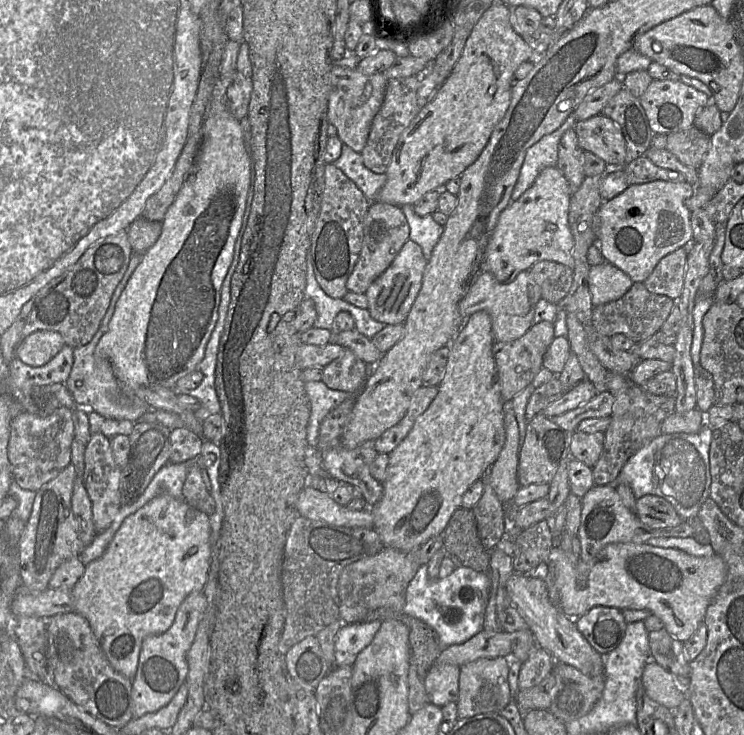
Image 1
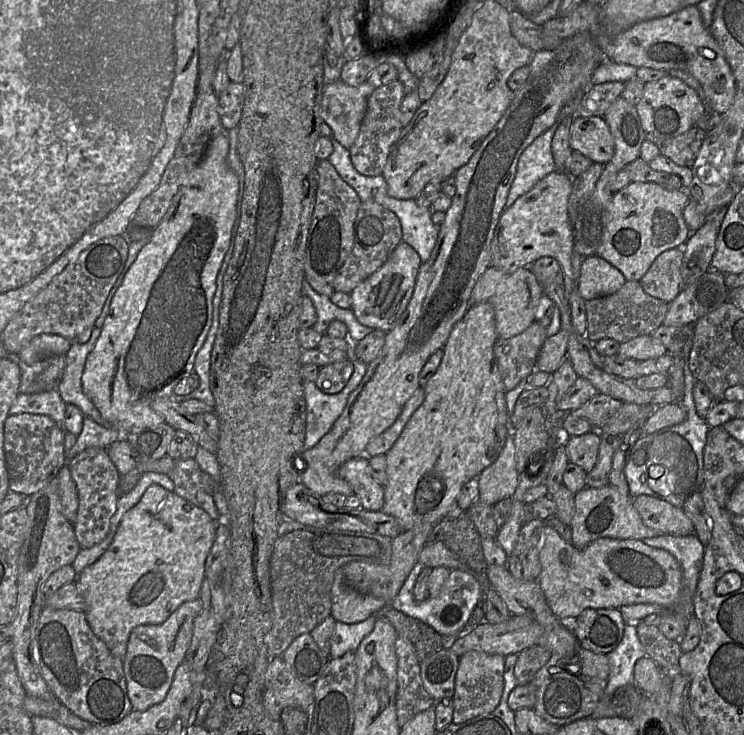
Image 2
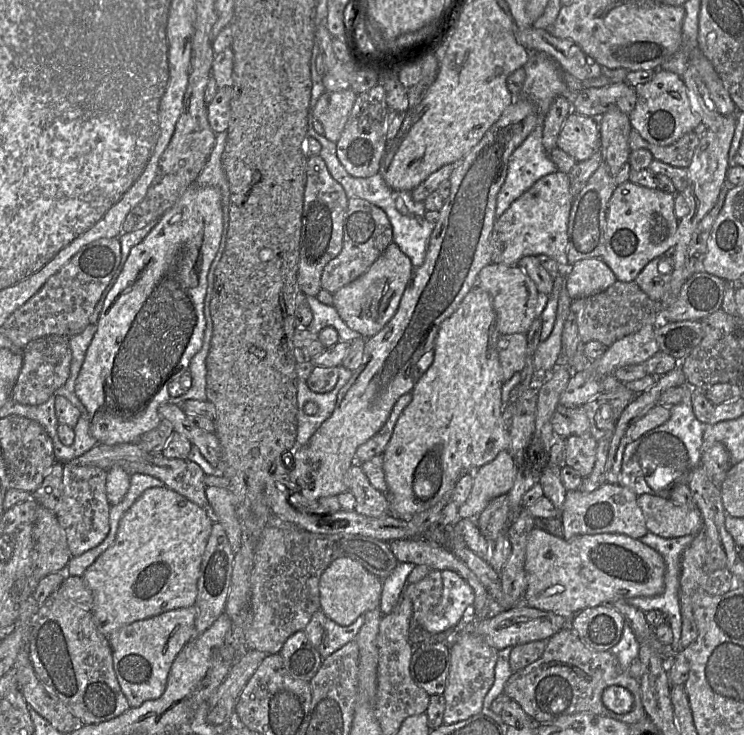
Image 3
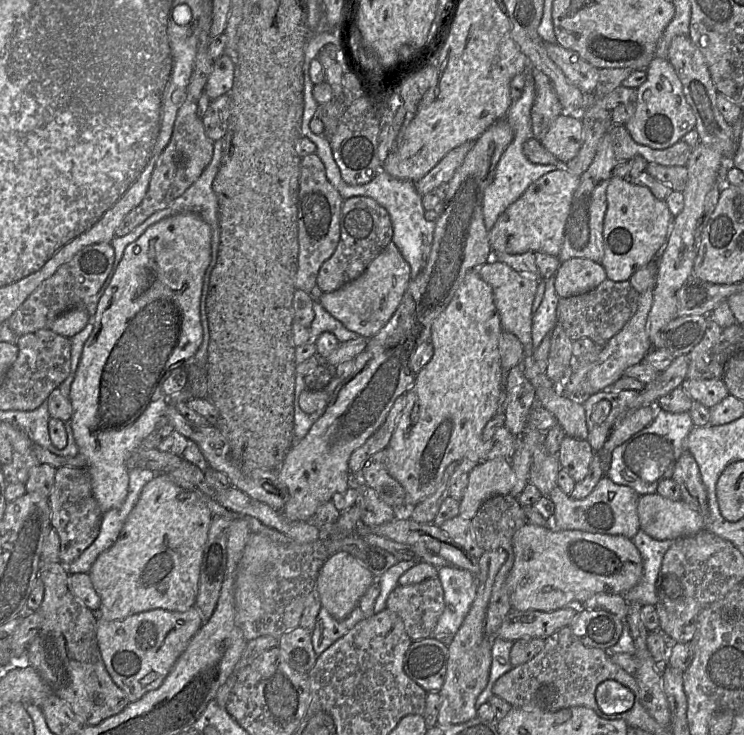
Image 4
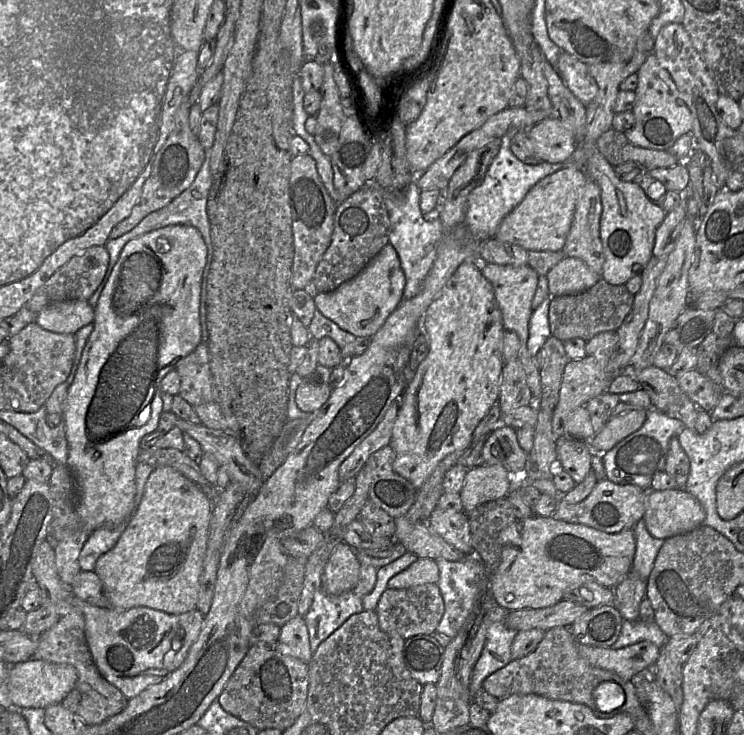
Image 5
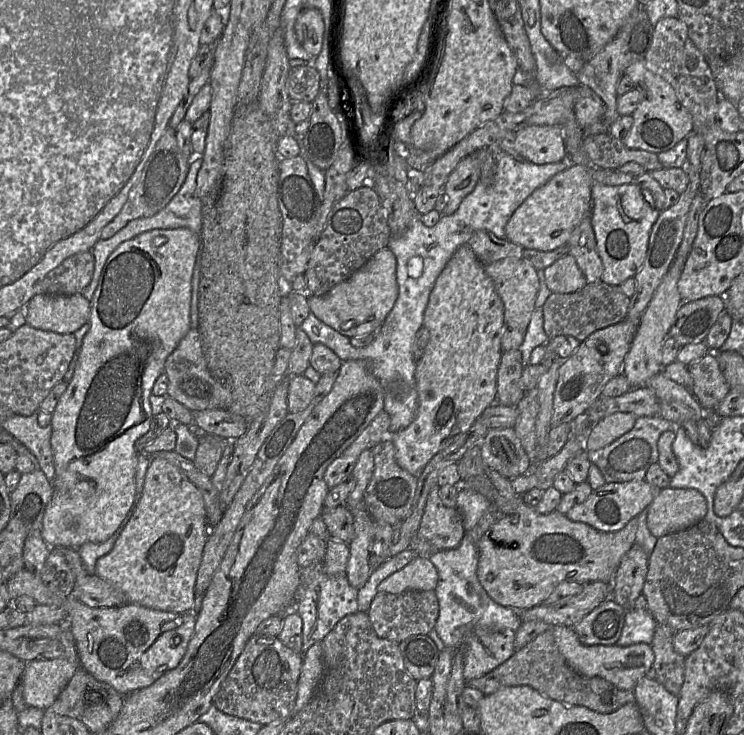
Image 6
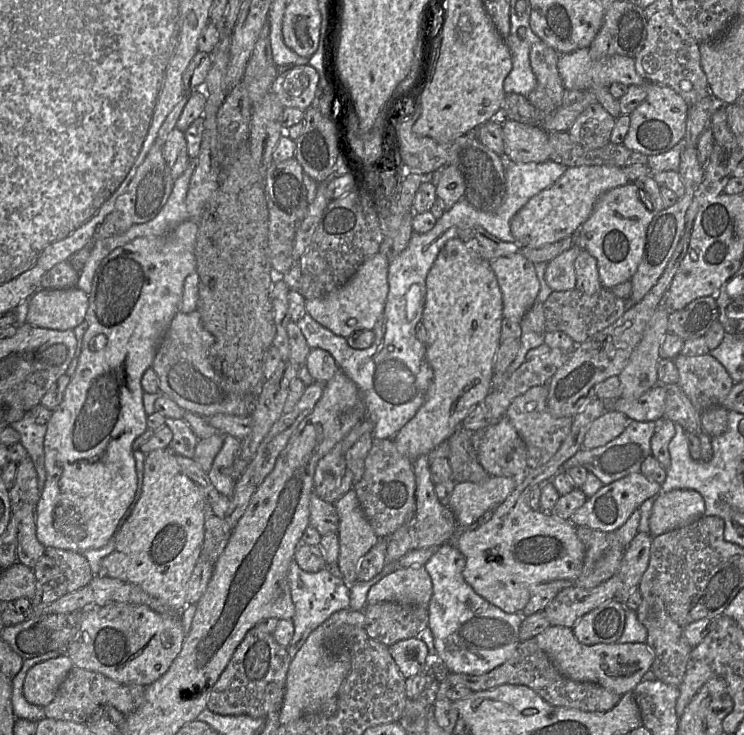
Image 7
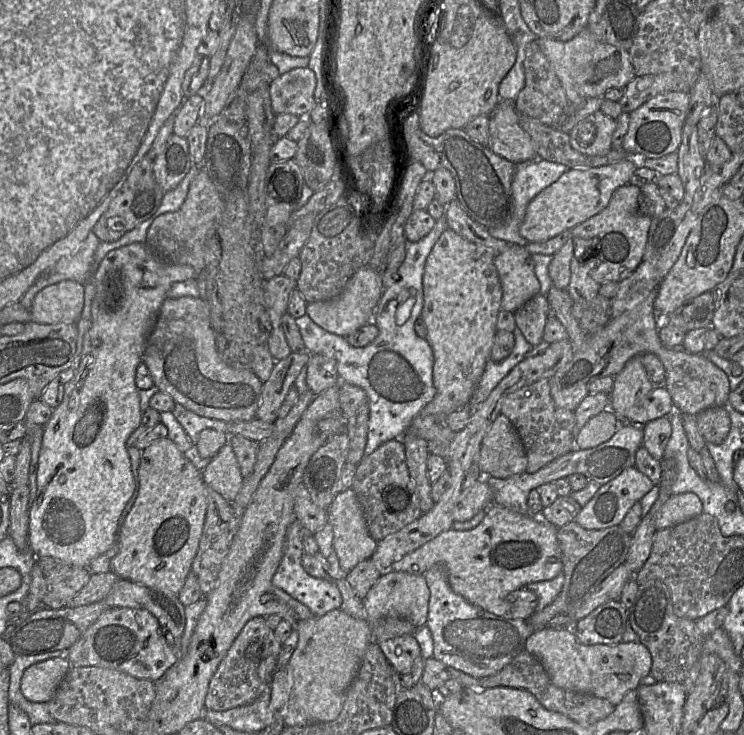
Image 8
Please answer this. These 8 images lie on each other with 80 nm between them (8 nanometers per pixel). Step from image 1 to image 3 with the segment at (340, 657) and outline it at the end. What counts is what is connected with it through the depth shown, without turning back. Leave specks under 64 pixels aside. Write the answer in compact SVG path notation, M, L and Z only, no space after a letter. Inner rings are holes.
M365 615L359 616L352 624L342 626L327 617L323 626L323 637L317 651L323 658L331 655L356 637L365 621Z

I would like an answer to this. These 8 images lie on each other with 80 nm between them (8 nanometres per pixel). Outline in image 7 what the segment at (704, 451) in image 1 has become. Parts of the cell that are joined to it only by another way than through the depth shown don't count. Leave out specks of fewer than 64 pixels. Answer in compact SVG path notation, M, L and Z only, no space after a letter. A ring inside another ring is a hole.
M629 421L626 429L616 439L602 447L591 450L579 450L562 465L560 471L567 472L570 468L582 466L598 477L604 485L608 485L630 474L639 473L643 461L652 455L650 441L655 427L656 422L654 421Z

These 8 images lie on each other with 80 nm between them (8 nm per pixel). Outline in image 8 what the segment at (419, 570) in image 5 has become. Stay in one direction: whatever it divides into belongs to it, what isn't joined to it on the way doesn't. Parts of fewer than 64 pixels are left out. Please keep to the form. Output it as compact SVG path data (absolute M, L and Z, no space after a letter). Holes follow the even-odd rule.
M388 571L382 574L363 599L367 621L375 622L382 617L399 617L410 621L417 629L426 624L430 590L424 575Z

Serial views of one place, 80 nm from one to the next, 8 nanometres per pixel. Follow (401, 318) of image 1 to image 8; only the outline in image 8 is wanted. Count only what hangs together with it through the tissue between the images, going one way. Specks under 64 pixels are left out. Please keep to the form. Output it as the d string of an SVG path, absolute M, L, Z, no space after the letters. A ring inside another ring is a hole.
M365 265L350 277L344 289L337 297L327 301L308 303L306 315L324 330L347 337L362 326L373 323L382 293L383 282L381 272Z

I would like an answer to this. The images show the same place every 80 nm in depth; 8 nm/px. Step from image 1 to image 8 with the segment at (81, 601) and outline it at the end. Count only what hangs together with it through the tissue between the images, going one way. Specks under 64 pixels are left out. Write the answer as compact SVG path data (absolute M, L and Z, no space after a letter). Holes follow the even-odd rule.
M169 438L156 440L141 451L138 478L138 495L121 523L118 553L110 569L122 579L177 596L198 549L207 509L206 484L201 471Z

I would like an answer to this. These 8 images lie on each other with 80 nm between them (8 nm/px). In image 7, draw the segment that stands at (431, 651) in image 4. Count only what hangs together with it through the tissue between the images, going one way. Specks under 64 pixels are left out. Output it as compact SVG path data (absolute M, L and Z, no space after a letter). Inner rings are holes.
M417 637L401 640L388 647L401 674L406 679L426 671L431 664L432 657L426 643Z

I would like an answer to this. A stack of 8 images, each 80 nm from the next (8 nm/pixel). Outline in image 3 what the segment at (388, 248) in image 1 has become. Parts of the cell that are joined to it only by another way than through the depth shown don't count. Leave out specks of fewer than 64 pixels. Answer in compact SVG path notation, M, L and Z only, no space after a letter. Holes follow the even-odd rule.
M350 198L343 222L342 250L325 266L321 276L322 289L335 293L363 275L392 242L392 225L385 211L365 199Z

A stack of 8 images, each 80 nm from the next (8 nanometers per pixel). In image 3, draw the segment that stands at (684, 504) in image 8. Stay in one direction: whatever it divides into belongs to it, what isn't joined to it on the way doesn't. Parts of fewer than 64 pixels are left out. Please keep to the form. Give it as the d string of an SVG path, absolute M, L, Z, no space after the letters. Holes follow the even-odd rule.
M642 494L637 503L649 532L664 538L696 535L703 531L698 509L691 510L673 503L667 498Z

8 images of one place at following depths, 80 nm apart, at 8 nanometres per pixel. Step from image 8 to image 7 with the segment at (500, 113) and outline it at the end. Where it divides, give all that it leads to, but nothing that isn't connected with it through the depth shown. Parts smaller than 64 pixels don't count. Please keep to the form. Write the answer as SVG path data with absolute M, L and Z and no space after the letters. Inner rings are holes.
M502 119L504 156L516 163L541 163L550 160L548 132L538 125Z

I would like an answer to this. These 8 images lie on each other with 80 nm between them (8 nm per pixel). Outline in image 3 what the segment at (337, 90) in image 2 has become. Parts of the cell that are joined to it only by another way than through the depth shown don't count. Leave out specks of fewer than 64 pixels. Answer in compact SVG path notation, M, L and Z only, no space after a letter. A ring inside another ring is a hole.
M349 89L327 92L319 98L312 114L324 127L324 135L331 141L337 142L348 120L350 111L356 101L357 94Z

